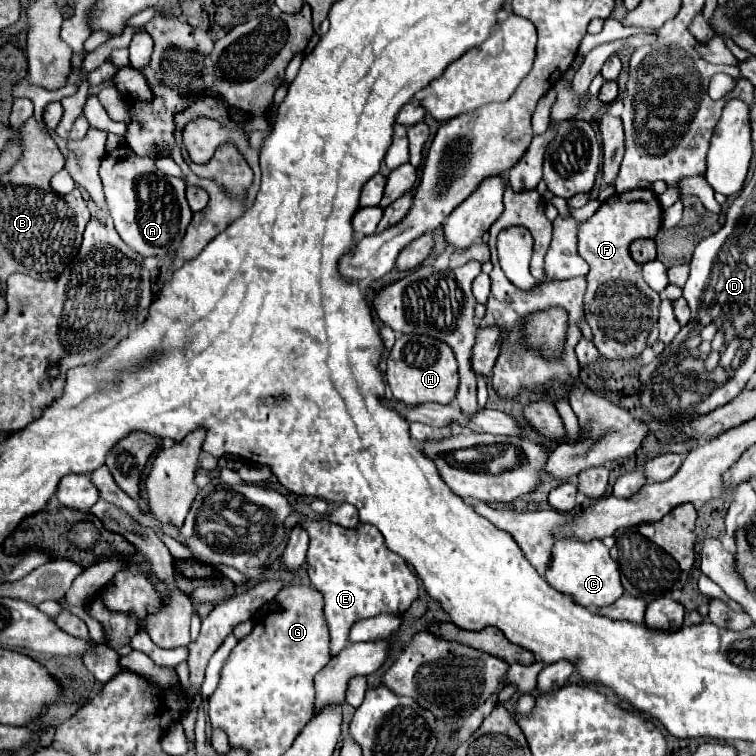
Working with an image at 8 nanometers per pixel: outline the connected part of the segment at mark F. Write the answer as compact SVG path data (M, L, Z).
M633 189L625 193L615 193L609 197L609 201L603 201L603 205L597 209L597 213L581 225L579 231L579 255L589 263L591 271L587 273L587 291L585 291L585 319L593 331L593 343L599 349L601 355L607 359L633 359L641 355L645 349L647 337L657 323L659 317L659 305L661 297L657 291L653 291L641 277L641 265L631 261L629 257L629 245L633 239L639 237L655 237L661 229L661 205L657 195L651 189Z

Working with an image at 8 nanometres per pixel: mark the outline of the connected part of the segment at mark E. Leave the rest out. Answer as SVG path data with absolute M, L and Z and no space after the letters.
M325 519L303 523L309 533L309 579L325 597L325 617L331 629L331 655L337 655L349 643L349 629L361 619L381 613L403 615L417 599L419 581L403 557L389 553L377 527L359 523L355 529L329 525Z

